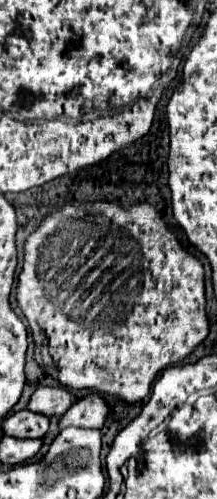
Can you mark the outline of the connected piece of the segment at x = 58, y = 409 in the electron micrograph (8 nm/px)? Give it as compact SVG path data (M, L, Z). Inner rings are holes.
M39 387L29 403L27 409L41 413L45 417L53 417L53 415L63 415L77 399L73 397L73 393L69 389L63 387Z

